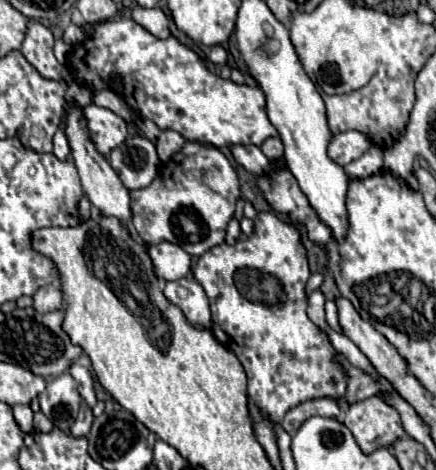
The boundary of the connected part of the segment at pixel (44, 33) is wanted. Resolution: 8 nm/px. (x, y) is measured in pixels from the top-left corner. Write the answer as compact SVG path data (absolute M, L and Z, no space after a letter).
M29 22L27 34L21 46L21 54L43 78L59 82L65 78L65 66L55 60L53 42L55 38L49 28L45 28L39 22Z

